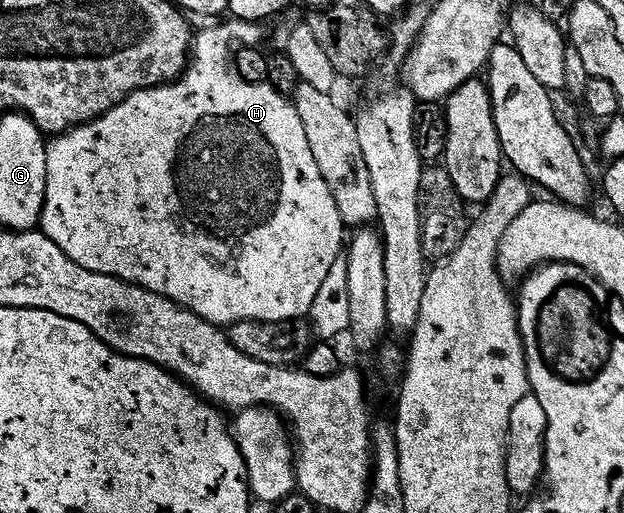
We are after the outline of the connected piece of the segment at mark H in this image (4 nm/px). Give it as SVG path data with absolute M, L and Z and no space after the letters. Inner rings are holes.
M226 20L194 34L189 64L174 81L151 85L148 89L134 89L126 99L118 101L100 117L94 117L83 125L72 125L67 132L52 136L46 142L45 199L38 228L53 239L53 243L57 243L57 247L61 247L61 251L73 259L73 263L89 271L132 281L143 289L192 309L198 317L214 321L220 327L226 327L233 321L282 323L302 318L310 310L317 287L321 287L325 275L329 275L329 267L333 267L344 248L345 226L341 215L337 215L337 203L333 203L329 187L325 187L325 179L321 179L321 171L317 171L313 151L309 151L309 143L305 139L305 127L301 127L294 104L288 98L286 101L271 83L249 83L237 75L235 53L244 45L258 46L259 40L265 37L264 26L257 21Z

